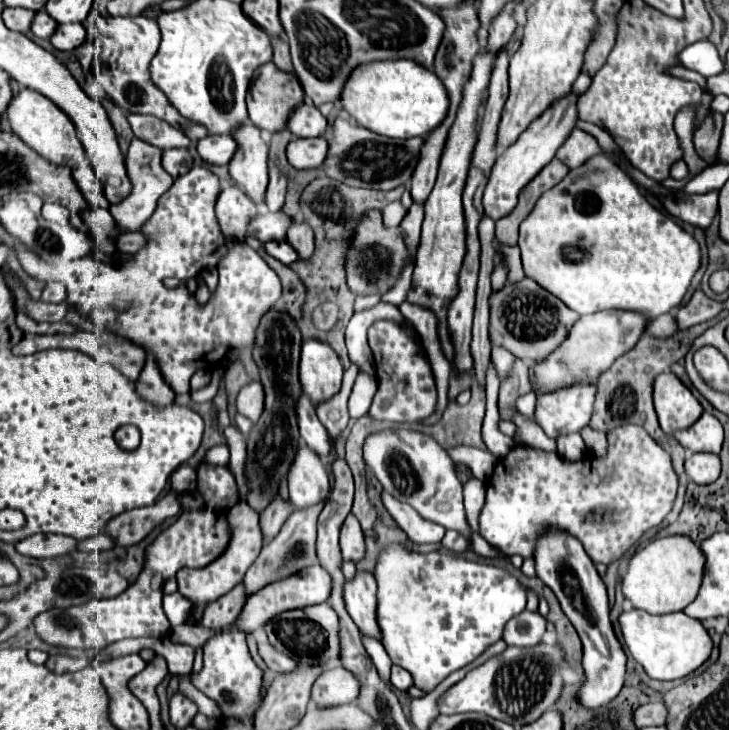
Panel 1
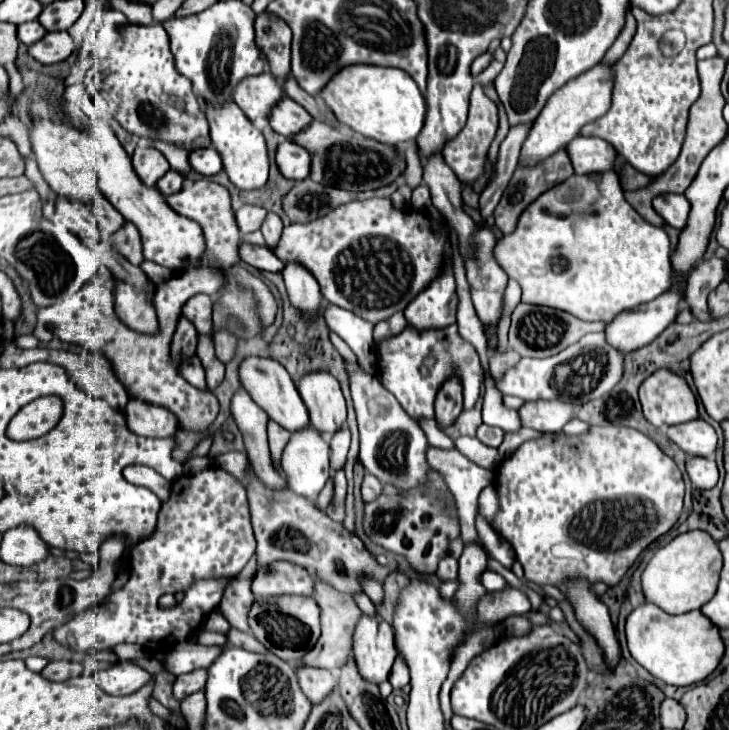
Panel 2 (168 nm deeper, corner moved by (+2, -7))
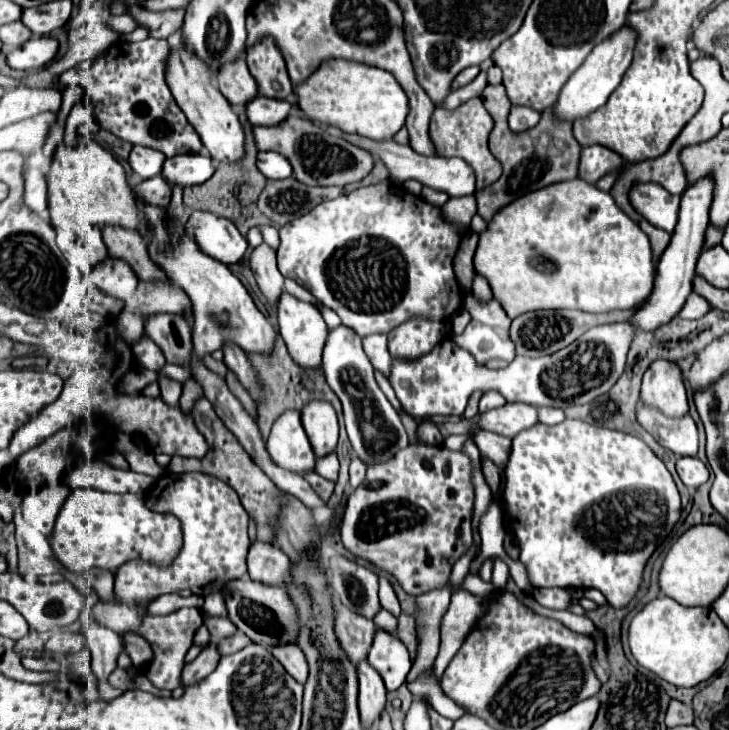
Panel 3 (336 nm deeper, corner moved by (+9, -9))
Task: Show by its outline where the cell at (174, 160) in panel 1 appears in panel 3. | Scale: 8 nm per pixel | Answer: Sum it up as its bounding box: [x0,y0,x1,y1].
[133,176,171,208]

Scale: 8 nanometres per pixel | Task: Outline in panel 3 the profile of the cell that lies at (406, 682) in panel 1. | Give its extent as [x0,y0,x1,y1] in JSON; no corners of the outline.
[367,630,411,690]

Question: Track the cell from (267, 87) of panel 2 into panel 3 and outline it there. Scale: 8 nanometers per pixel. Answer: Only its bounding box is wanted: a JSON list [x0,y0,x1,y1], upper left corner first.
[217,58,257,108]

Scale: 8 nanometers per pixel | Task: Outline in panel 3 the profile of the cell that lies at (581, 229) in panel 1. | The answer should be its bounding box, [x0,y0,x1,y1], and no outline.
[473,178,653,320]

